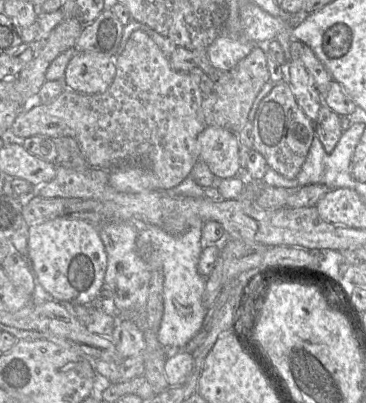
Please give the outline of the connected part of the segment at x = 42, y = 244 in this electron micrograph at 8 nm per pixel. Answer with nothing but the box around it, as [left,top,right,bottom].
[28,216,107,305]

